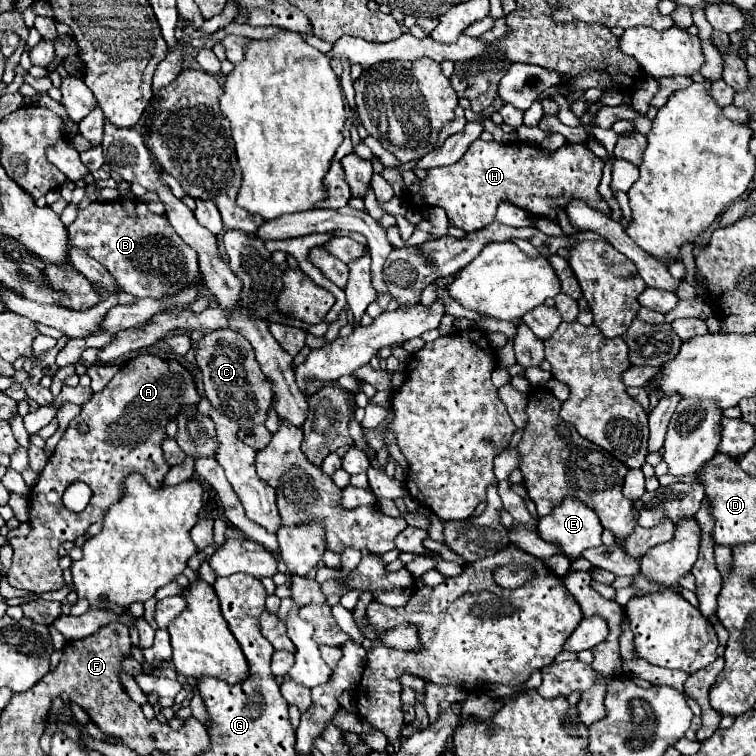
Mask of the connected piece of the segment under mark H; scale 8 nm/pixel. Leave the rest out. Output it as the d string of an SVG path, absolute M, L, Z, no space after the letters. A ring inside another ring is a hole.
M476 140L466 154L452 166L428 170L422 190L418 194L406 194L406 202L420 206L440 206L446 210L450 222L464 232L474 232L488 226L502 200L508 200L532 216L556 218L556 206L566 206L572 198L586 200L592 208L610 214L608 204L598 194L604 162L594 156L584 144L564 144L556 152L546 154L538 146L530 144L498 144Z

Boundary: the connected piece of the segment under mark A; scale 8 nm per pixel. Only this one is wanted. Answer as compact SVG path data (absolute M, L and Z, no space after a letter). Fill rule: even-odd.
M142 354L134 360L130 360L126 366L118 370L118 374L108 382L108 386L94 394L84 406L82 412L76 420L70 422L68 430L60 438L54 454L48 458L46 468L40 472L36 486L30 492L30 526L32 532L26 538L10 538L10 546L14 550L12 556L12 566L8 570L8 582L14 588L30 590L30 592L48 592L48 590L60 590L64 586L62 570L58 566L58 548L66 540L76 540L78 536L84 536L88 526L94 522L102 522L106 512L110 510L112 504L120 502L124 496L124 478L130 474L140 474L150 482L152 488L160 488L164 476L168 474L170 466L164 460L162 454L162 440L166 438L166 424L184 408L190 404L198 404L200 394L196 388L196 380L192 372L182 366L178 360L162 360L152 354ZM88 424L88 432L80 432L78 426ZM74 480L82 480L90 486L92 490L92 500L88 506L78 514L68 510L62 504L62 492L66 486Z

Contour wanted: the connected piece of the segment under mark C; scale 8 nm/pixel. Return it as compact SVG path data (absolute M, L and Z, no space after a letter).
M216 330L212 334L206 334L196 346L196 364L202 370L204 392L206 392L206 398L210 400L212 408L218 408L224 416L232 418L234 422L238 422L242 426L266 422L266 412L268 412L270 400L272 400L272 382L268 382L268 378L264 378L264 372L260 370L260 364L254 358L252 344L242 334L236 334L234 330Z

